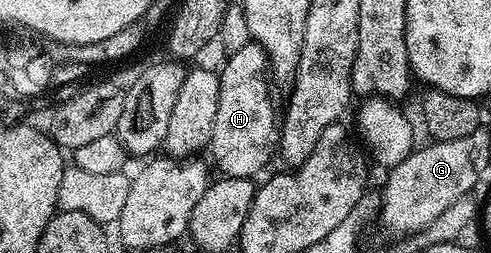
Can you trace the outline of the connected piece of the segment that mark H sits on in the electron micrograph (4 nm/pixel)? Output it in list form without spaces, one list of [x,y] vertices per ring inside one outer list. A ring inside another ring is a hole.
[[[248,42],[247,44],[241,46],[236,52],[230,53],[226,57],[228,60],[224,62],[223,68],[219,72],[219,97],[217,98],[217,112],[216,117],[213,118],[213,130],[211,131],[211,142],[209,145],[209,153],[211,152],[210,163],[220,168],[220,173],[223,176],[232,176],[233,178],[253,178],[254,175],[262,168],[263,163],[267,160],[267,143],[272,143],[273,133],[277,128],[277,112],[271,109],[271,92],[267,89],[267,84],[269,85],[268,77],[265,75],[265,69],[268,67],[267,56],[259,48],[258,44],[254,42]]]

